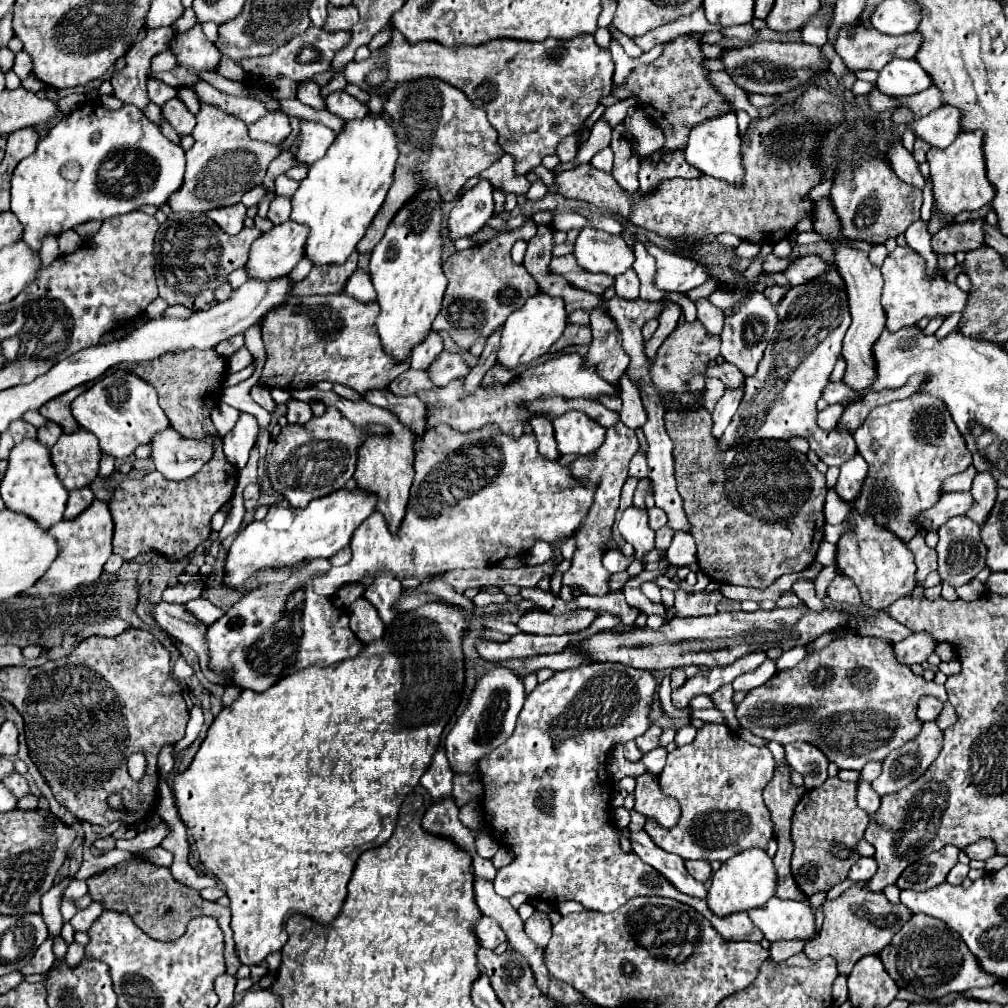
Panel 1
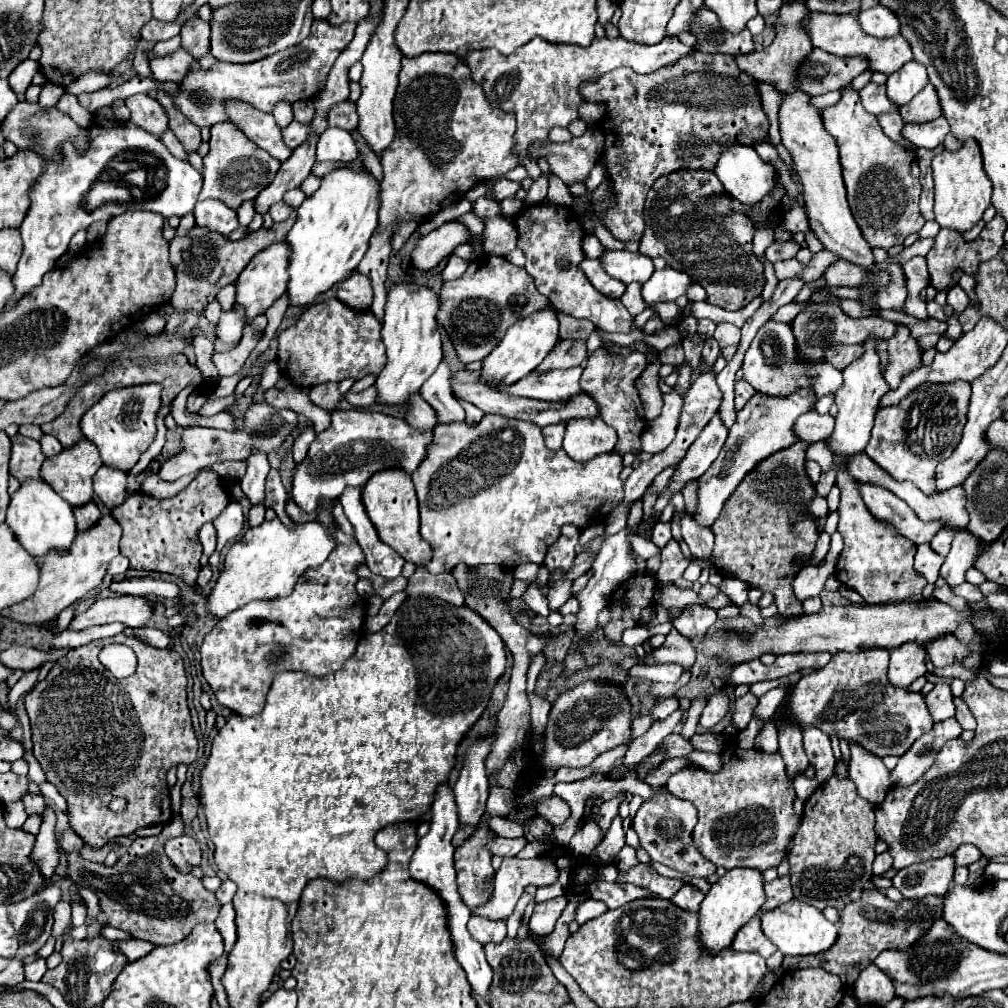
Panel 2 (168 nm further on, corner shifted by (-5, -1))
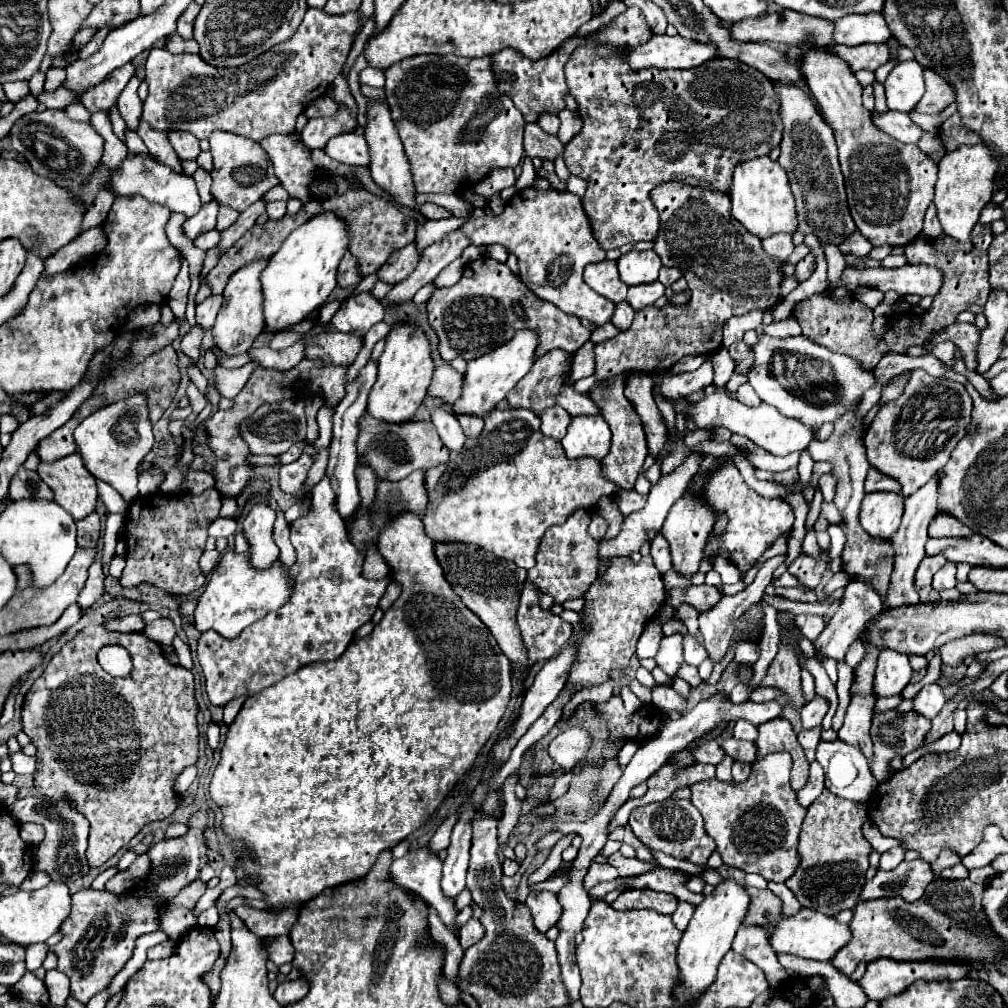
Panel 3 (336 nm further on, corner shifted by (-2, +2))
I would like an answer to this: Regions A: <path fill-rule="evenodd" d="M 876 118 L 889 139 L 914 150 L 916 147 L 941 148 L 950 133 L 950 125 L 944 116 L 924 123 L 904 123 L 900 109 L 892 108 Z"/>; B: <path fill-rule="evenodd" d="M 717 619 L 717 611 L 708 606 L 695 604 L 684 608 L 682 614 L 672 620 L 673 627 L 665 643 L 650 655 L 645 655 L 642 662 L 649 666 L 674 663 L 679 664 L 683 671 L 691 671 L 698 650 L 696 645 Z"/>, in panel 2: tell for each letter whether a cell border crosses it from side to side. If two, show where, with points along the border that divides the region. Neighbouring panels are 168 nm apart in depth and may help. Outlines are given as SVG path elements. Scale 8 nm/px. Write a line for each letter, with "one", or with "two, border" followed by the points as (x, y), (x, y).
A: two, border (904, 123), (900, 130), (901, 134), (915, 147)
B: two, border (673, 627), (685, 636), (696, 644)

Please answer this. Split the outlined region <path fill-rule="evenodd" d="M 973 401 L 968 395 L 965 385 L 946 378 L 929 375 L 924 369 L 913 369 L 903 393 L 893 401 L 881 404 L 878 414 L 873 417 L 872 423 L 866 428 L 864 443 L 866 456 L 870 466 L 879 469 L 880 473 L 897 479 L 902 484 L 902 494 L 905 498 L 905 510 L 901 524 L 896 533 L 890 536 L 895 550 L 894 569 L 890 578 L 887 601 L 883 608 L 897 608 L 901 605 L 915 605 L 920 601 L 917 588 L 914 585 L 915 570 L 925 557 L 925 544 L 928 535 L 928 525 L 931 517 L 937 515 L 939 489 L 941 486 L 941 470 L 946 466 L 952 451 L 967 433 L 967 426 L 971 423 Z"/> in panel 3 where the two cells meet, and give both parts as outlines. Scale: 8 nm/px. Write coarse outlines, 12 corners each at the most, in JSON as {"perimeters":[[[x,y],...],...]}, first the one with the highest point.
{"perimeters":[[[911,370],[865,430],[870,466],[915,493],[967,433],[964,384]],[[941,472],[904,495],[883,608],[915,605],[915,570],[937,515]]]}

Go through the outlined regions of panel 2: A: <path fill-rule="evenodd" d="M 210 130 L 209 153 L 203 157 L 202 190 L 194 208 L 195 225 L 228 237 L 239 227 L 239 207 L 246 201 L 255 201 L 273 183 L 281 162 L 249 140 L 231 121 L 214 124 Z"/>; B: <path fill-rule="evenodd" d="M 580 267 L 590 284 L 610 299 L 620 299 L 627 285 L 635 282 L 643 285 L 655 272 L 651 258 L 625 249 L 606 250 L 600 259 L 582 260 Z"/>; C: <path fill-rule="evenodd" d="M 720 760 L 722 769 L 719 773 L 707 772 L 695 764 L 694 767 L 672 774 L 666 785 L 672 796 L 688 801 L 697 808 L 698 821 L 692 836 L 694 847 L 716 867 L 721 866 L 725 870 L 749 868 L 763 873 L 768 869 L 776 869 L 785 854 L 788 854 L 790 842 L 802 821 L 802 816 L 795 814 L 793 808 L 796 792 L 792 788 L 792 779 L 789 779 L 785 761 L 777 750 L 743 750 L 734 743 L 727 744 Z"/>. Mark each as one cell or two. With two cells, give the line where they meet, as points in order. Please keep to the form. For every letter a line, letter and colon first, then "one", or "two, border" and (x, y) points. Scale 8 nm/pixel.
A: two, border (198, 201), (205, 198), (216, 198), (236, 211)
B: two, border (600, 259), (600, 264), (604, 270), (610, 276), (615, 277), (626, 285)
C: one

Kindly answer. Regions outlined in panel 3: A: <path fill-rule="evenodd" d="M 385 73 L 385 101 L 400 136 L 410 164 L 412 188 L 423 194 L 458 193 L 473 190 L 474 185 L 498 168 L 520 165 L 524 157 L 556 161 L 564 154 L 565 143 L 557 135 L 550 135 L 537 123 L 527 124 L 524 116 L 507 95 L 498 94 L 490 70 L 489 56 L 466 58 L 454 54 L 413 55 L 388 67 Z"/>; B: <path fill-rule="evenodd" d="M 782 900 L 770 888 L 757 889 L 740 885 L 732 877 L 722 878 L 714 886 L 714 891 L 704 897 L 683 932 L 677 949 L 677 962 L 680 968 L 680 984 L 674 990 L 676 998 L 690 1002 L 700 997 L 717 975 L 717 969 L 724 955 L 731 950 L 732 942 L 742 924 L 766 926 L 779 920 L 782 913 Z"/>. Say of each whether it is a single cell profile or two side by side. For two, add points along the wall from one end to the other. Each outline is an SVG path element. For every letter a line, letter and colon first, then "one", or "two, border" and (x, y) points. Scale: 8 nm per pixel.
A: two, border (527, 124), (522, 134), (524, 156)
B: two, border (745, 886), (749, 895), (749, 907), (743, 921), (744, 923)

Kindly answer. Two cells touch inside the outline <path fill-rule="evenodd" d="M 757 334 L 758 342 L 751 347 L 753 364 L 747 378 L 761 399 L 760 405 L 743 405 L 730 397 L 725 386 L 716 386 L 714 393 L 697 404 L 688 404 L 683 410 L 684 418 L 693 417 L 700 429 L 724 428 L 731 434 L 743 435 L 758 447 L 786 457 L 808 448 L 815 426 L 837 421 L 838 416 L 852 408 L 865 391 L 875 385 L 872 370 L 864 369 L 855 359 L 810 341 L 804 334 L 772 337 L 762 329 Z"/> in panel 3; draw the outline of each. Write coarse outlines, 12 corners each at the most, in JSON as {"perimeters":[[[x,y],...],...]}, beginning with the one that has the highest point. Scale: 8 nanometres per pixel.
{"perimeters":[[[762,329],[747,374],[810,428],[837,421],[872,370],[804,334]],[[716,386],[684,418],[724,428],[778,457],[801,452],[813,428]]]}

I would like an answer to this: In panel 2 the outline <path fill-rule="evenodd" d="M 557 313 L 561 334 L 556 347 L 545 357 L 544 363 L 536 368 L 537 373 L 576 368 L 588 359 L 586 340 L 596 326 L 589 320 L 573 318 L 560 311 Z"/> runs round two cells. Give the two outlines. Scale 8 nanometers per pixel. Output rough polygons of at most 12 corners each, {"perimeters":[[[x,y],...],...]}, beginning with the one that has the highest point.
{"perimeters":[[[557,312],[558,341],[584,340],[596,330],[586,319]],[[558,341],[537,373],[576,368],[588,359],[586,341]]]}

